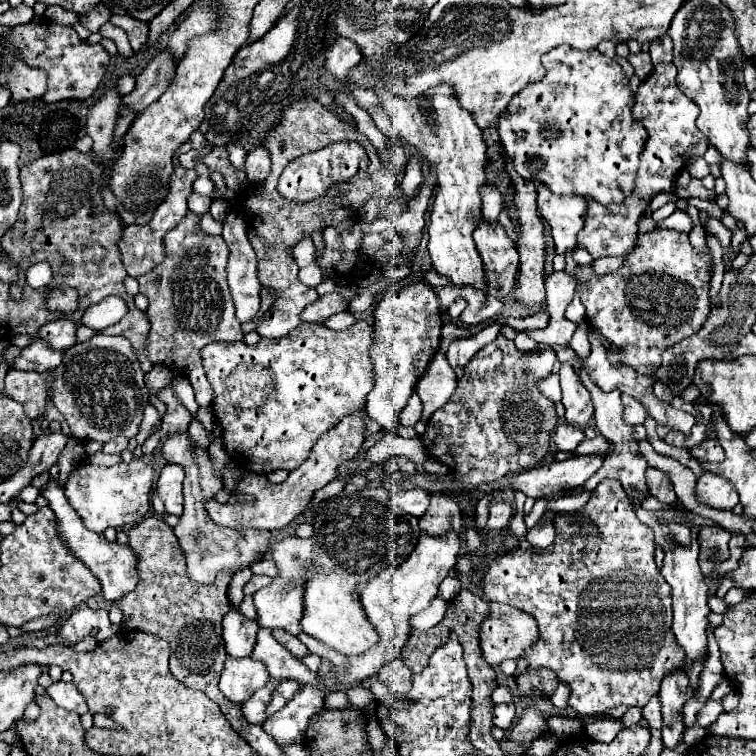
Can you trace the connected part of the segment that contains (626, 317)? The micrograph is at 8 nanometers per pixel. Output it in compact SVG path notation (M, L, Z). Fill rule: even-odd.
M654 229L650 233L644 233L638 237L636 249L628 255L624 261L624 267L620 271L614 271L610 275L596 275L590 267L578 267L572 255L566 257L564 271L578 275L580 283L588 281L590 289L582 293L582 303L586 307L588 323L594 323L594 327L600 329L600 333L606 337L610 345L616 345L620 349L620 357L614 357L614 361L628 361L630 367L634 367L638 373L654 375L654 369L658 367L662 349L678 343L682 337L694 335L702 321L706 321L706 313L710 311L710 255L698 255L690 247L688 233L680 231L668 231L668 229Z

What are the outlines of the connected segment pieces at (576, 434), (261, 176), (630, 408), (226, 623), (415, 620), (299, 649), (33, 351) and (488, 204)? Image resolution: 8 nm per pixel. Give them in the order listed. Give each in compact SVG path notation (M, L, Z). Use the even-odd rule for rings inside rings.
M558 425L554 431L554 443L560 451L574 451L586 439L582 427L572 425Z
M256 147L246 155L246 177L250 183L260 185L272 171L270 155L264 147Z
M622 395L622 405L624 405L624 421L628 425L638 425L638 423L644 423L646 419L646 409L642 407L640 401L636 401L634 397L626 397Z
M232 607L222 621L224 627L224 641L226 641L226 649L228 655L232 657L246 657L252 653L254 645L256 645L256 633L258 633L258 625L252 619L246 619L238 607Z
M436 597L436 599L432 601L431 606L414 615L410 623L414 629L426 631L430 629L430 627L434 627L434 625L444 617L446 607L448 607L448 601L444 601L442 597Z
M276 629L272 635L274 635L274 639L278 639L286 649L290 649L296 657L306 657L306 655L310 655L308 647L306 647L298 637L294 637L294 635L290 635L290 633L282 631L282 629Z
M34 341L14 359L14 369L46 373L50 369L56 369L60 365L60 361L62 361L60 351L50 349L44 341Z
M486 185L486 189L482 191L482 203L484 203L484 207L482 207L484 219L490 221L492 225L498 223L498 215L502 211L502 197L492 185Z

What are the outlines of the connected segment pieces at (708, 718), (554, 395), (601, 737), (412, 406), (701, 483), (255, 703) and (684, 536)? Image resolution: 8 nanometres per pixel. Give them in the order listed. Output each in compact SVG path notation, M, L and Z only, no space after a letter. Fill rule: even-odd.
M710 699L710 701L704 705L704 709L696 715L696 723L698 723L700 727L710 727L710 723L714 723L714 721L718 719L720 713L722 713L722 705L720 705L720 701Z
M550 373L548 377L540 379L536 385L538 385L538 389L540 389L548 399L552 399L554 403L560 401L562 393L560 393L560 383L558 383L558 375L556 375L556 373Z
M598 717L596 721L590 721L590 723L586 725L586 733L588 733L594 741L610 743L622 727L624 727L624 725L622 725L620 719L614 719L614 717Z
M414 391L412 397L408 399L404 411L402 411L400 421L402 421L402 425L406 425L406 427L414 427L414 425L420 421L420 415L422 415L422 401L420 401L418 393Z
M704 473L696 483L696 495L700 503L706 503L714 509L734 509L738 505L738 493L730 481L714 473Z
M262 687L248 701L242 703L242 713L250 723L264 723L266 721L266 705L270 703L270 695L272 695L272 689Z
M670 521L670 533L672 533L672 539L674 539L678 545L686 545L686 547L688 547L690 541L692 541L692 533L690 533L690 527L688 527L688 525Z

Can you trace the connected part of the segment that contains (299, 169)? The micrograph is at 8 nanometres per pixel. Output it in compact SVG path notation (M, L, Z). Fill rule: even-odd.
M348 141L346 143L332 143L326 149L318 149L314 153L308 153L308 155L294 159L280 175L278 191L282 197L286 197L290 201L312 201L314 197L320 197L322 193L326 193L326 189L330 185L346 181L352 175L356 175L358 171L364 171L366 167L368 167L368 157L360 145L356 145L352 141L350 143Z

